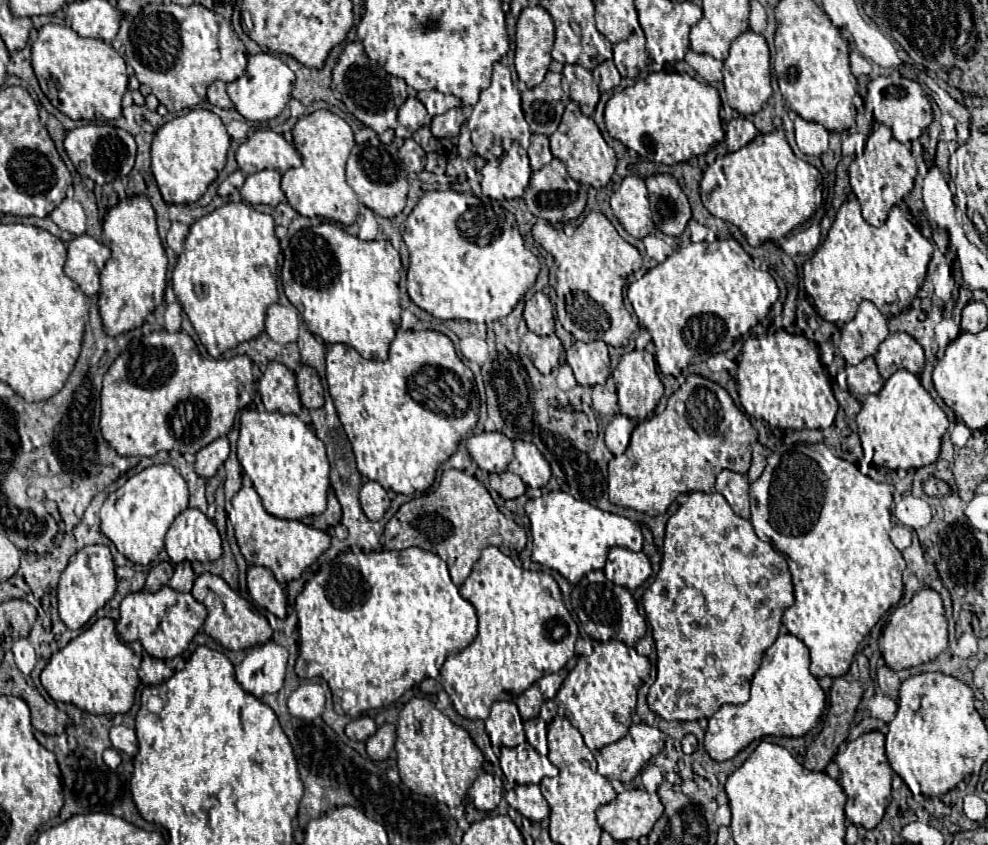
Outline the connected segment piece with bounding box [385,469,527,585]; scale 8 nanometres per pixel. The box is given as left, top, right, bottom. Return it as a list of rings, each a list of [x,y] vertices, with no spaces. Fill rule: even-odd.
[[[459,469],[443,471],[439,489],[403,503],[385,525],[385,549],[401,551],[407,547],[421,547],[423,551],[437,553],[451,569],[455,585],[461,585],[469,577],[473,563],[485,547],[495,545],[505,555],[517,557],[525,549],[525,543],[525,529],[497,509],[483,483]]]

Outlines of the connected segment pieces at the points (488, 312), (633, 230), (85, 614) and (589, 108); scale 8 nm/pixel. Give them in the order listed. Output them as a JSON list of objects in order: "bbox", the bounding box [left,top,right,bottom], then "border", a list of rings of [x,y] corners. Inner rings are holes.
[{"bbox":[401,191,539,323],"border":[[[429,191],[429,193],[425,193],[419,199],[419,203],[415,205],[415,209],[411,211],[411,215],[403,221],[401,233],[403,233],[403,241],[407,245],[410,257],[409,267],[406,270],[408,295],[417,307],[425,309],[427,313],[431,313],[437,319],[467,319],[467,321],[475,321],[475,323],[503,319],[513,311],[513,307],[519,303],[519,299],[525,295],[525,291],[529,287],[533,287],[533,283],[535,283],[535,279],[539,275],[539,259],[523,245],[523,237],[519,233],[515,215],[505,211],[505,209],[499,209],[497,213],[493,209],[485,209],[481,205],[481,199],[475,197],[475,195],[469,195],[469,193],[457,193],[457,191]]]},{"bbox":[611,177,655,239],"border":[[[625,177],[619,189],[611,195],[611,209],[631,237],[643,239],[645,235],[653,233],[655,225],[651,221],[651,209],[643,179]]]},{"bbox":[57,545,117,631],"border":[[[105,545],[83,547],[75,557],[71,557],[57,585],[61,621],[67,625],[67,629],[79,631],[97,613],[97,609],[101,609],[109,599],[113,599],[115,587],[117,587],[115,565],[109,547]]]},{"bbox":[563,65,599,115],"border":[[[565,65],[563,69],[563,91],[579,103],[581,111],[593,115],[595,105],[599,101],[599,87],[593,81],[589,69],[581,65]]]}]

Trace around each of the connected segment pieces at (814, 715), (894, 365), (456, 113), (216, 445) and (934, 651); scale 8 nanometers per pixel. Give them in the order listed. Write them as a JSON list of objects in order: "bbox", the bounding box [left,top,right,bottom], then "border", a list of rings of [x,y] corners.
[{"bbox":[705,633,825,761],"border":[[[781,633],[777,641],[765,651],[761,667],[751,681],[751,697],[743,705],[723,705],[711,719],[705,731],[705,749],[715,761],[733,759],[741,749],[745,749],[753,739],[759,737],[801,737],[811,731],[825,711],[825,693],[817,679],[809,673],[809,649],[791,633]]]},{"bbox":[875,333,925,379],"border":[[[891,333],[875,353],[875,363],[883,379],[889,379],[897,369],[921,373],[925,365],[923,347],[907,333]]]},{"bbox":[431,109,465,139],"border":[[[449,109],[445,115],[433,117],[431,133],[435,137],[439,137],[439,139],[441,137],[447,137],[447,139],[457,137],[459,135],[459,127],[461,127],[463,121],[465,121],[465,115],[463,115],[461,109]]]},{"bbox":[195,437,229,477],"border":[[[219,437],[195,453],[195,471],[199,477],[213,477],[229,455],[229,439]]]},{"bbox":[879,589,947,671],"border":[[[921,589],[907,605],[895,607],[889,615],[889,623],[885,625],[879,637],[879,651],[885,659],[885,665],[891,667],[893,671],[929,663],[945,649],[947,649],[947,619],[943,615],[941,597],[933,589]]]}]

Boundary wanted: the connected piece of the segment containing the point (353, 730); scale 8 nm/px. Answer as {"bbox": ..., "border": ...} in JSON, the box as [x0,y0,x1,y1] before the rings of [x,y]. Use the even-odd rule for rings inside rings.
{"bbox":[345,715,377,741],"border":[[[367,715],[349,721],[347,727],[345,727],[345,735],[347,735],[349,739],[353,739],[353,741],[365,741],[365,739],[371,737],[375,731],[377,731],[377,725],[375,725],[375,721],[373,721],[371,717],[367,717]]]}

